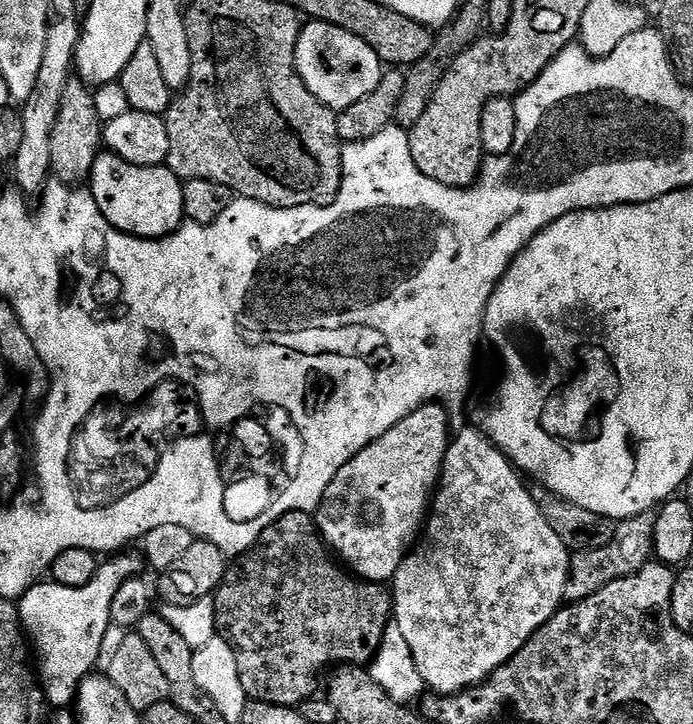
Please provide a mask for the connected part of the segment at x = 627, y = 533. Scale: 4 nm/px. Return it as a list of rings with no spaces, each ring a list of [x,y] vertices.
[[[655,511],[643,512],[629,520],[621,520],[615,525],[612,540],[606,546],[578,552],[572,556],[568,571],[568,585],[564,591],[564,599],[568,602],[585,600],[590,594],[598,594],[602,586],[610,586],[618,578],[626,578],[653,559]]]

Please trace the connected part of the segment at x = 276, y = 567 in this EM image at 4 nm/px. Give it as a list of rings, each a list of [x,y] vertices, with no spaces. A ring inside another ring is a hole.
[[[287,512],[282,514],[282,518],[278,518],[273,524],[266,526],[266,530],[262,530],[258,542],[252,547],[250,552],[239,553],[229,563],[228,570],[224,574],[224,580],[214,593],[216,627],[219,635],[223,636],[234,650],[234,658],[238,658],[238,674],[242,678],[242,690],[246,690],[249,701],[258,704],[277,704],[279,708],[296,708],[317,695],[316,675],[327,664],[332,664],[331,666],[342,664],[368,666],[371,665],[373,658],[376,657],[376,651],[382,642],[384,632],[394,616],[392,593],[384,584],[373,584],[369,581],[361,580],[349,574],[338,564],[336,568],[335,563],[337,564],[337,561],[330,555],[328,545],[320,539],[320,531],[316,529],[315,519],[306,512]]]

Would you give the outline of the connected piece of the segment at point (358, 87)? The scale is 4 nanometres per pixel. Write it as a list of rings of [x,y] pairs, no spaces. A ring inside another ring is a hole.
[[[314,20],[301,27],[296,47],[296,69],[310,94],[333,110],[349,108],[354,102],[366,98],[366,94],[378,86],[382,75],[378,54],[374,54],[362,38],[354,38],[354,34],[324,20]]]

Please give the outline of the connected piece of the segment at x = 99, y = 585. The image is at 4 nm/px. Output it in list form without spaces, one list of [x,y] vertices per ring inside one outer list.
[[[139,555],[136,556],[116,556],[113,560],[108,560],[99,565],[94,574],[94,578],[90,578],[90,582],[86,582],[86,586],[78,586],[77,588],[71,588],[70,586],[62,586],[55,582],[37,582],[32,587],[26,589],[23,596],[19,597],[18,607],[20,610],[20,622],[24,629],[25,637],[30,641],[31,651],[40,659],[40,668],[38,664],[38,683],[41,688],[44,689],[45,701],[52,708],[66,708],[73,703],[73,700],[77,696],[77,691],[80,684],[83,683],[88,676],[93,675],[94,669],[100,662],[100,651],[102,650],[102,638],[106,638],[106,630],[110,627],[110,602],[114,602],[114,594],[118,594],[118,588],[122,586],[124,582],[132,577],[139,577],[141,575],[140,568],[142,569],[142,560]]]

